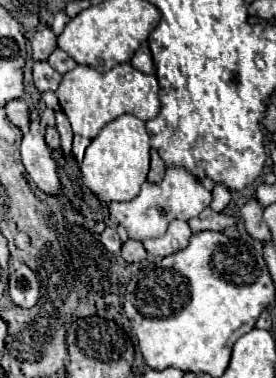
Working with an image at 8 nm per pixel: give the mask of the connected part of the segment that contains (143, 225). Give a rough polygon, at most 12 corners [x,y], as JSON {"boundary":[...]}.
{"boundary":[[184,168],[144,182],[110,214],[132,240],[158,238],[210,206],[212,194]]}

